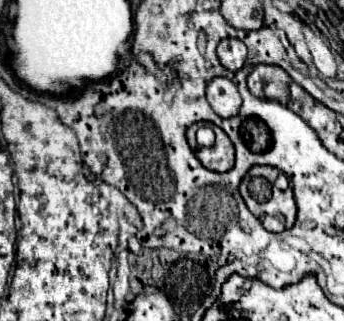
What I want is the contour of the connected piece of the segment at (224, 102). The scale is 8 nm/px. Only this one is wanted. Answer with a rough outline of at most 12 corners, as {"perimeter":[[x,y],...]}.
{"perimeter":[[227,77],[207,85],[207,101],[223,119],[239,115],[241,95]]}

